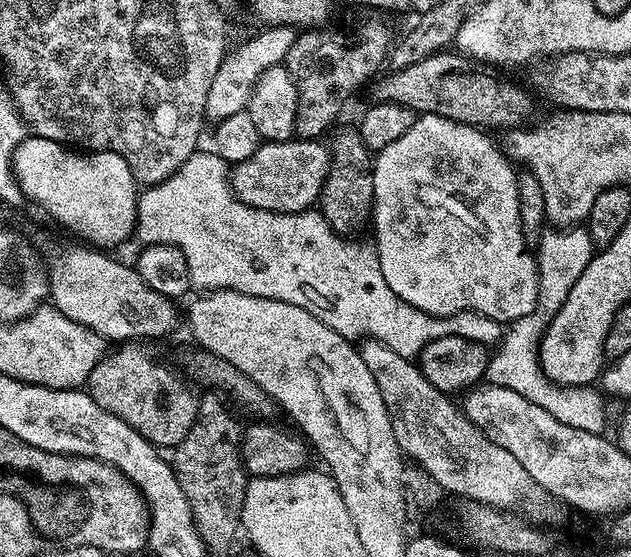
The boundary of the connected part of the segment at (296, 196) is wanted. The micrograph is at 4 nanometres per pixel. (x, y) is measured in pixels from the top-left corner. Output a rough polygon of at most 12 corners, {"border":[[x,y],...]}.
{"border":[[323,139],[261,143],[230,183],[246,206],[306,212],[332,154]]}

